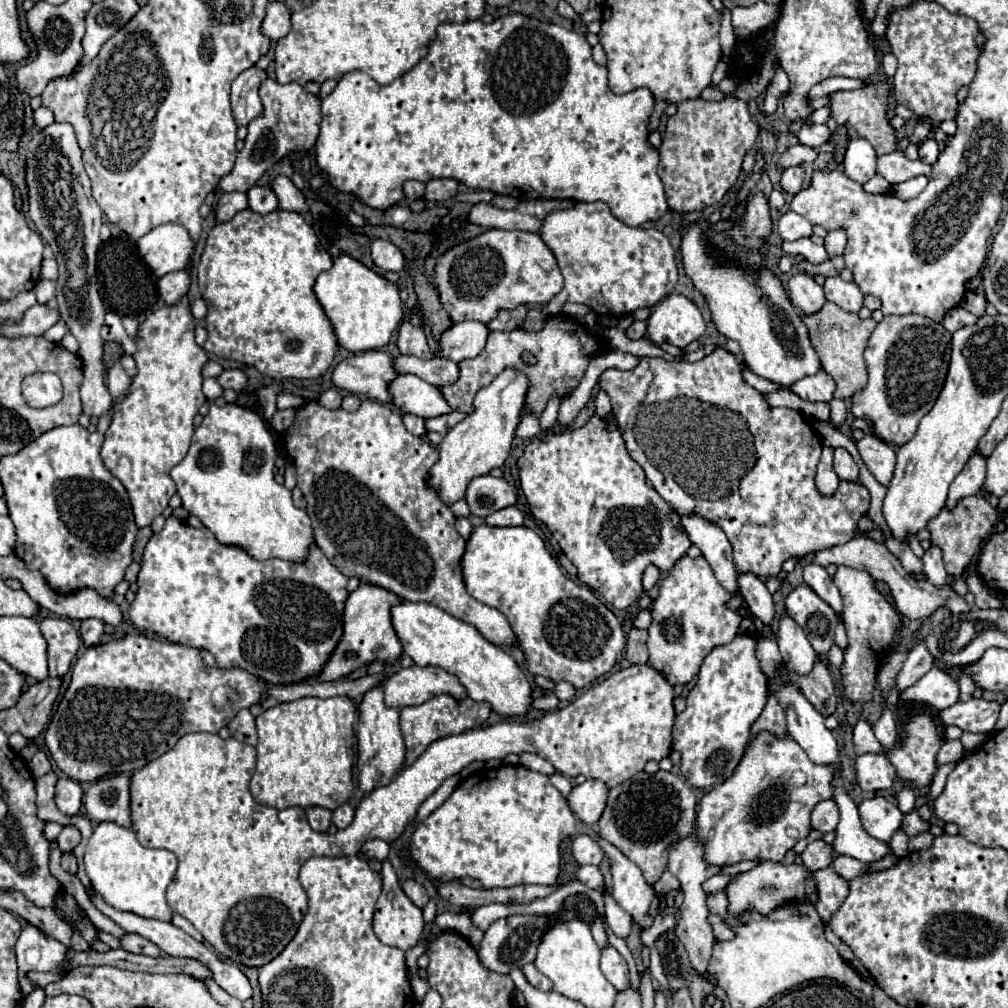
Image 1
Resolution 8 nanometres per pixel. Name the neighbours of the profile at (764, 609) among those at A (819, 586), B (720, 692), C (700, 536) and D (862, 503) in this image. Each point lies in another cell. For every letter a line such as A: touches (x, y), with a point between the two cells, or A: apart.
A: apart
B: apart
C: touches (738, 586)
D: touches (752, 574)

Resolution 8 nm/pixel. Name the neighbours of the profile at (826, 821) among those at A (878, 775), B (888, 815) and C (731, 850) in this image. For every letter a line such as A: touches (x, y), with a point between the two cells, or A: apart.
A: apart
B: apart
C: touches (814, 807)

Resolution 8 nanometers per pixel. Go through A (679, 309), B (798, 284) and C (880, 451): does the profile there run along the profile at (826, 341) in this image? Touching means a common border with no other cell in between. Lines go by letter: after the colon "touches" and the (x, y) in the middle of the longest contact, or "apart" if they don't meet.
A: apart
B: touches (816, 311)
C: apart

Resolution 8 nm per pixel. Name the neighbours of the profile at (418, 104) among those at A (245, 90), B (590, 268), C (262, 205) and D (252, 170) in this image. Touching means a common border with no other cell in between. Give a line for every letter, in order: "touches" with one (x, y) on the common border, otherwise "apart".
A: apart
B: touches (610, 212)
C: apart
D: touches (319, 126)

